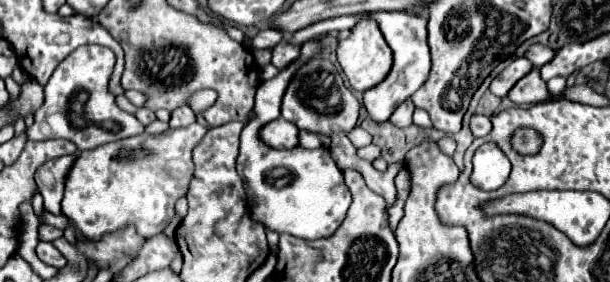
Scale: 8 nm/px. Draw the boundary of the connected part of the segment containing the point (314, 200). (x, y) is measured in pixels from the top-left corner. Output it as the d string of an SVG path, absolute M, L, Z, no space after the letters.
M317 42L303 44L299 60L295 60L291 66L281 70L279 76L263 82L257 88L253 107L255 118L247 122L247 126L241 132L241 150L237 158L239 174L243 176L247 186L253 220L265 224L265 228L269 230L275 230L279 234L287 232L303 240L329 238L343 222L351 206L351 192L343 182L343 172L337 168L335 160L331 158L331 152L325 148L305 150L297 146L291 150L273 150L259 140L258 132L263 125L280 116L281 98L293 72L301 64L305 64L305 60L311 60L317 50Z

